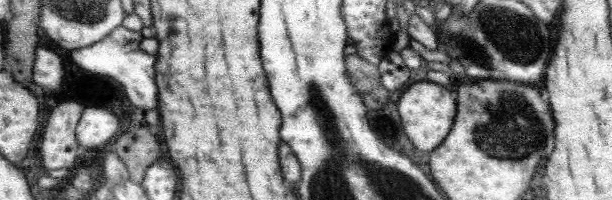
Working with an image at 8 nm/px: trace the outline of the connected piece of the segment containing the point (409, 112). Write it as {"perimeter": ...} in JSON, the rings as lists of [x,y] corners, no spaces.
{"perimeter":[[[428,80],[413,83],[401,95],[398,102],[403,130],[409,136],[411,144],[423,152],[431,152],[439,148],[455,124],[455,114],[458,111],[455,106],[457,106],[455,98],[447,86]]]}

